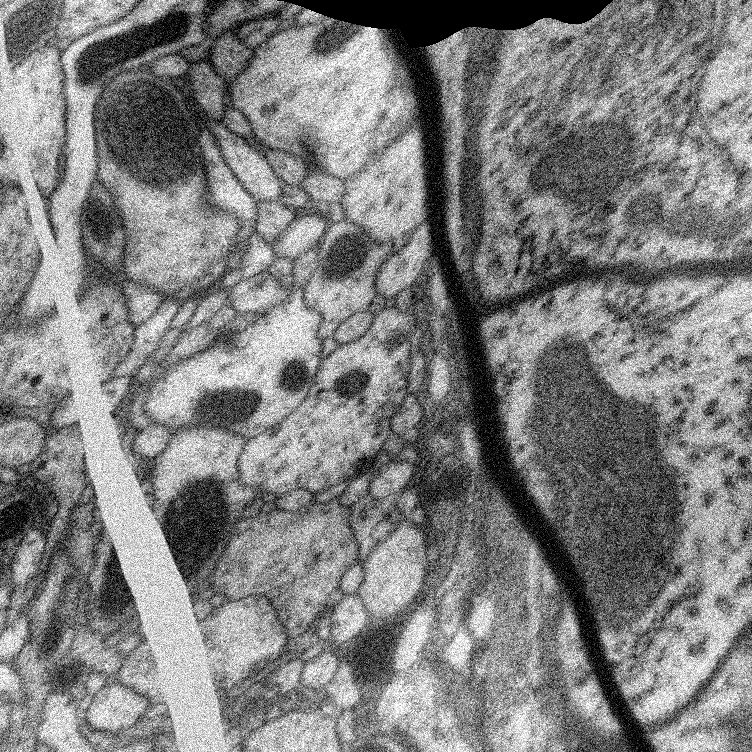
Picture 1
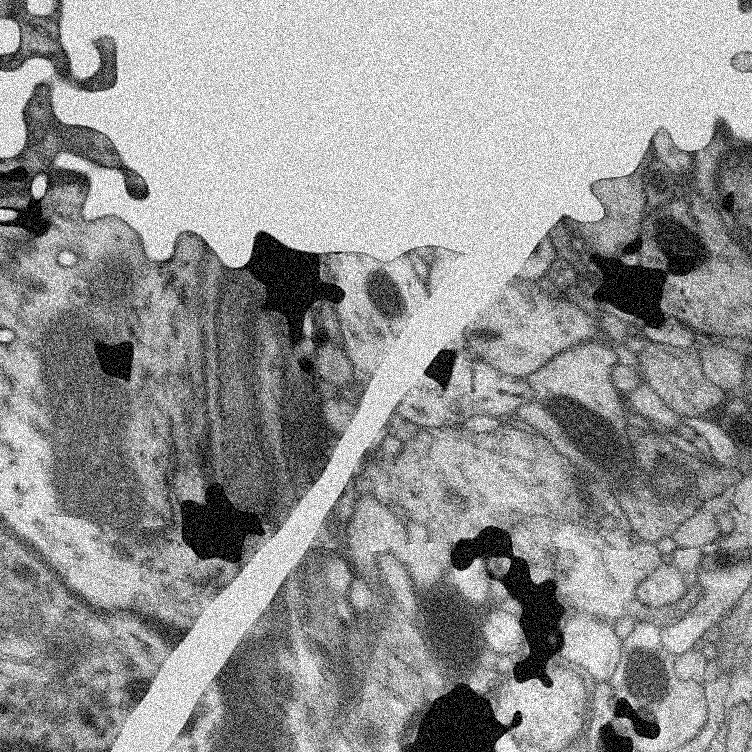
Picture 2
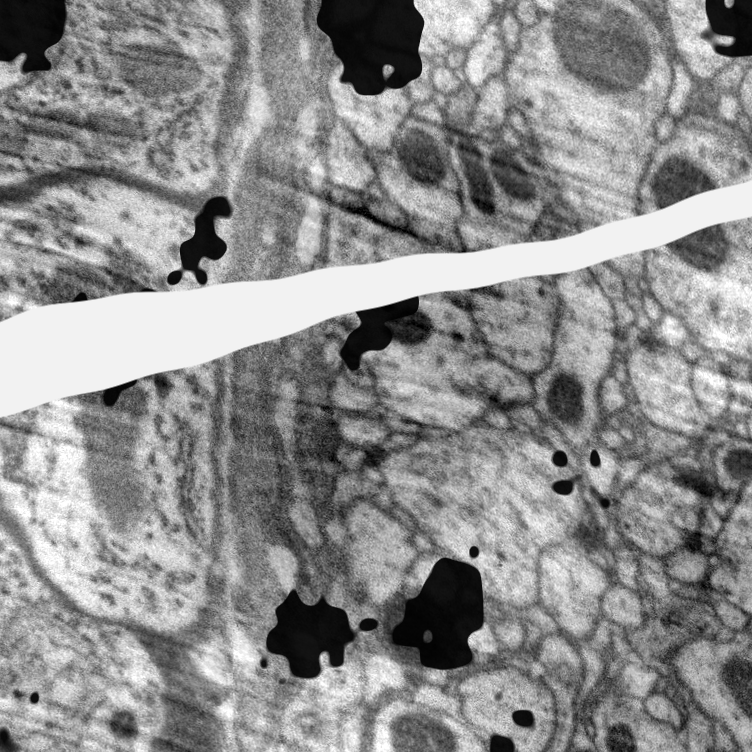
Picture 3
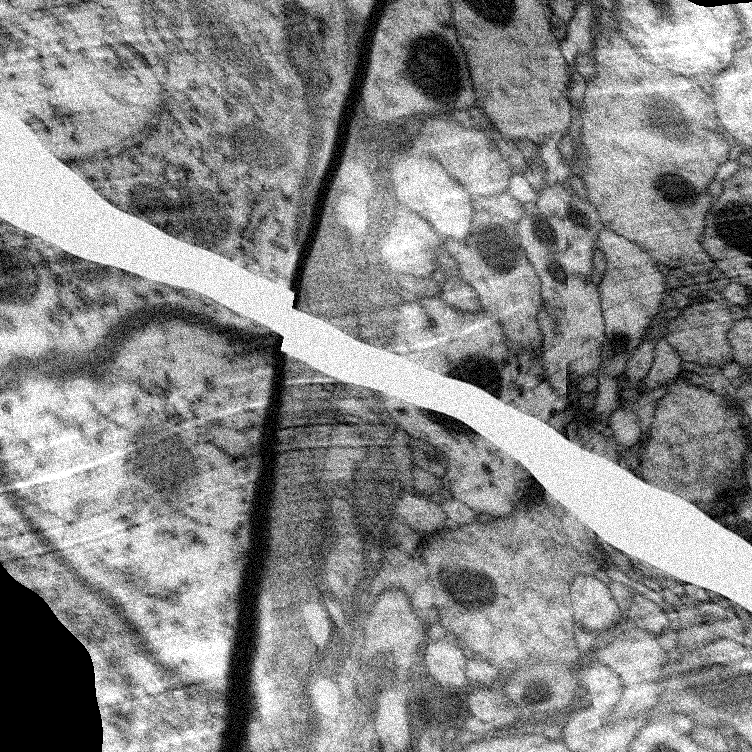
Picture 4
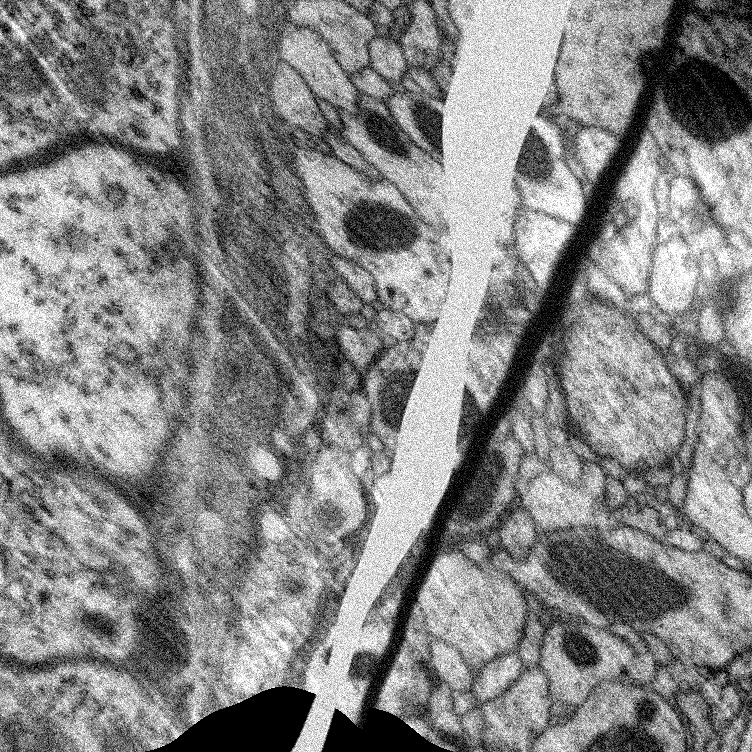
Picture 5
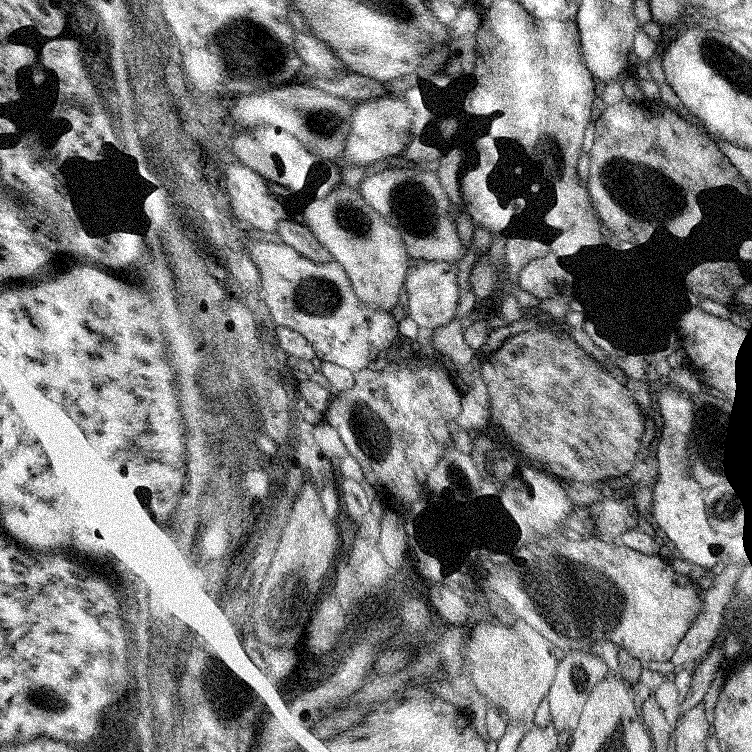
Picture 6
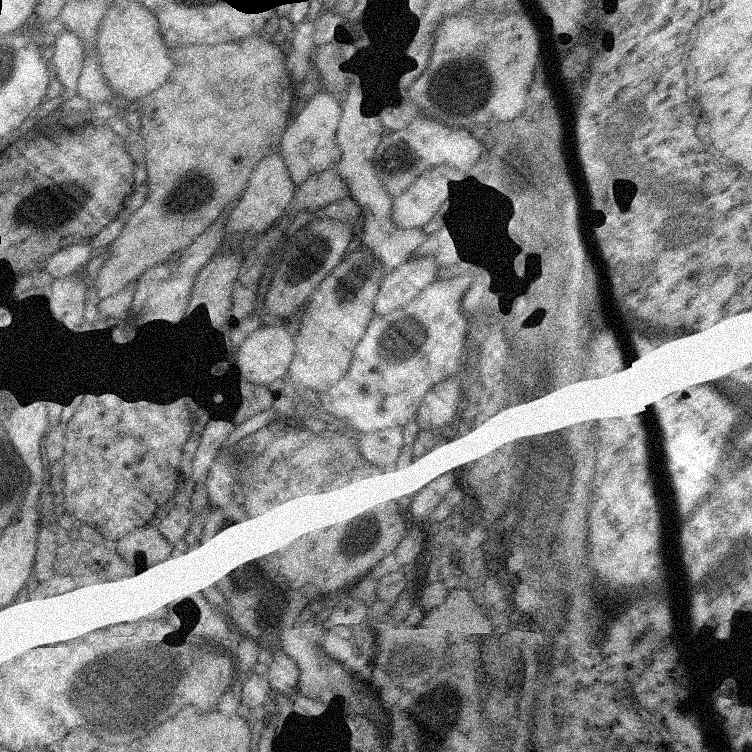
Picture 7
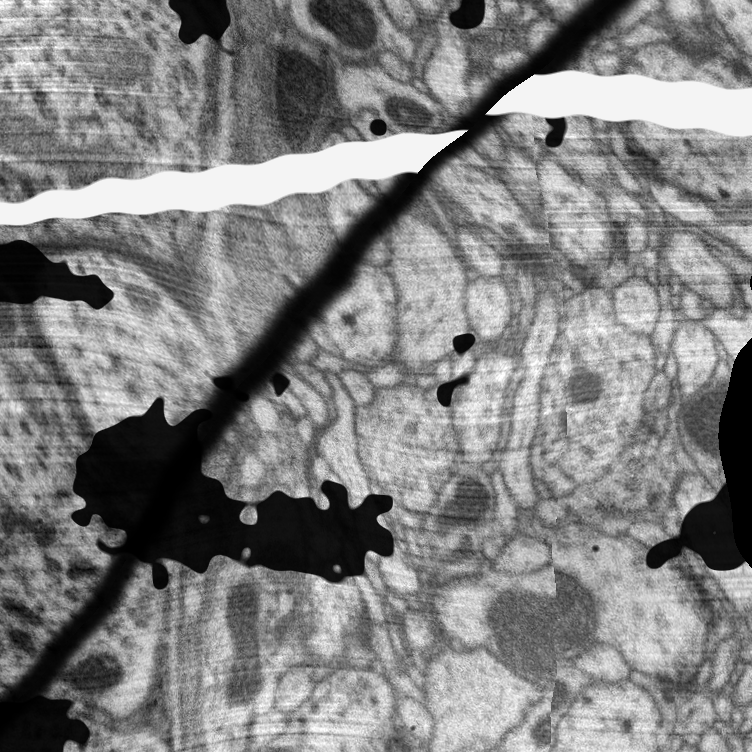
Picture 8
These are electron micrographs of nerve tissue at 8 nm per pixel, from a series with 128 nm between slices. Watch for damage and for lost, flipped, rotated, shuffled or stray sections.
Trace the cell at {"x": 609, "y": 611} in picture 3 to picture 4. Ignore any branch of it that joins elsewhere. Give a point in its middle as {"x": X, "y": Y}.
{"x": 649, "y": 615}

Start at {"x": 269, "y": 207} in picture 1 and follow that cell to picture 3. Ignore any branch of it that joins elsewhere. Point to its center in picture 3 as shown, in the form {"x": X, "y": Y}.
{"x": 491, "y": 112}

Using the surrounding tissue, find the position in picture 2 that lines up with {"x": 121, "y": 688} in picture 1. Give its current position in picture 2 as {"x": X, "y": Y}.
{"x": 648, "y": 581}

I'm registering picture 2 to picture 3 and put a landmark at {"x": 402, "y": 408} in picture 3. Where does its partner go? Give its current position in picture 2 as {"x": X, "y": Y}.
{"x": 400, "y": 409}

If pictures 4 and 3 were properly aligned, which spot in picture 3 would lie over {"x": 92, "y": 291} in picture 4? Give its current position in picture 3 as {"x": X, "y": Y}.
{"x": 33, "y": 167}

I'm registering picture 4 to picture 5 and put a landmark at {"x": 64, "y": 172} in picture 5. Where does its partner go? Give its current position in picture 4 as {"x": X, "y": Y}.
{"x": 158, "y": 371}

